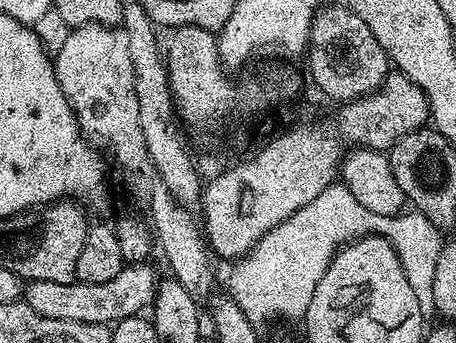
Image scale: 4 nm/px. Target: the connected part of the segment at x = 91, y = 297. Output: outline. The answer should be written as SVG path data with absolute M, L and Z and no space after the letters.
M150 263L127 264L121 270L121 274L117 274L117 278L112 278L109 282L81 282L76 280L74 284L69 282L41 282L40 280L26 281L22 299L37 314L41 314L41 318L57 318L57 322L85 322L86 324L106 324L114 325L120 320L129 318L130 316L138 316L144 310L150 309L155 302L155 290L159 286L160 277L155 276L155 272L150 268Z

